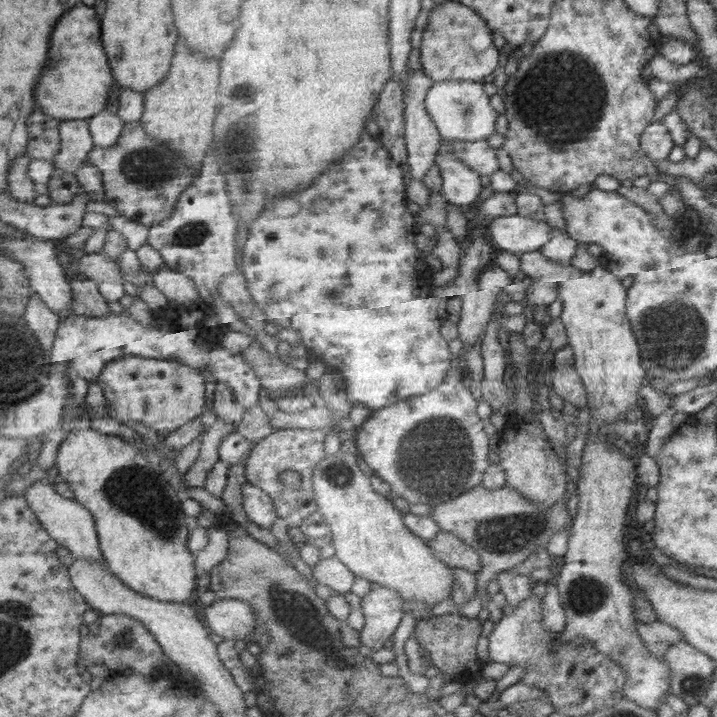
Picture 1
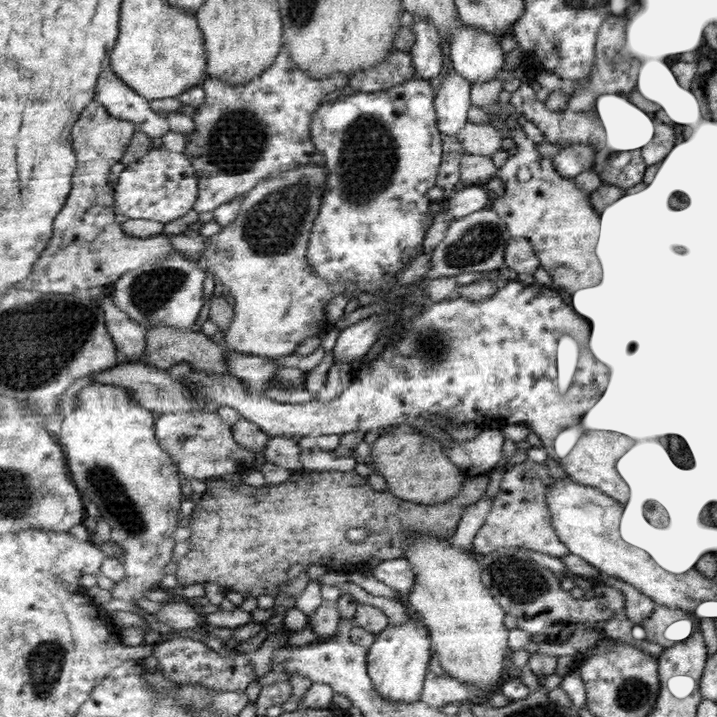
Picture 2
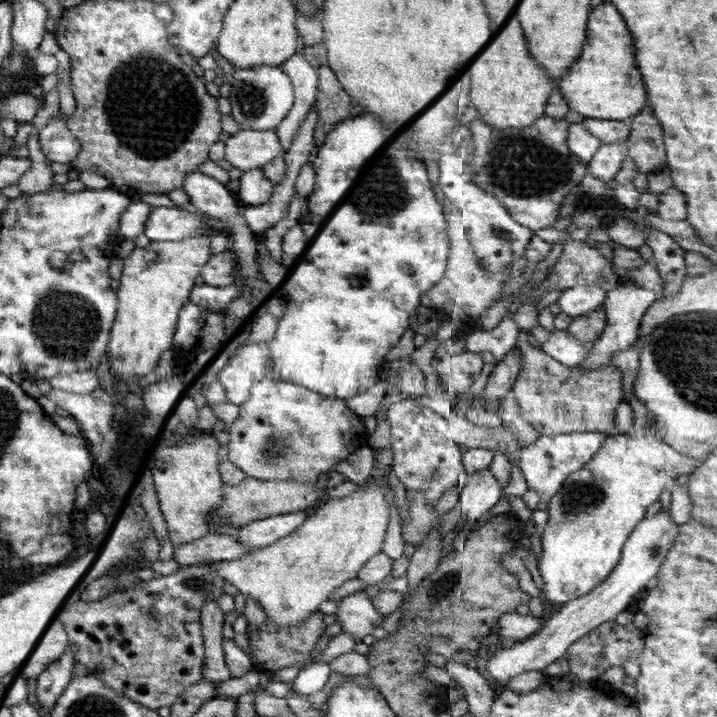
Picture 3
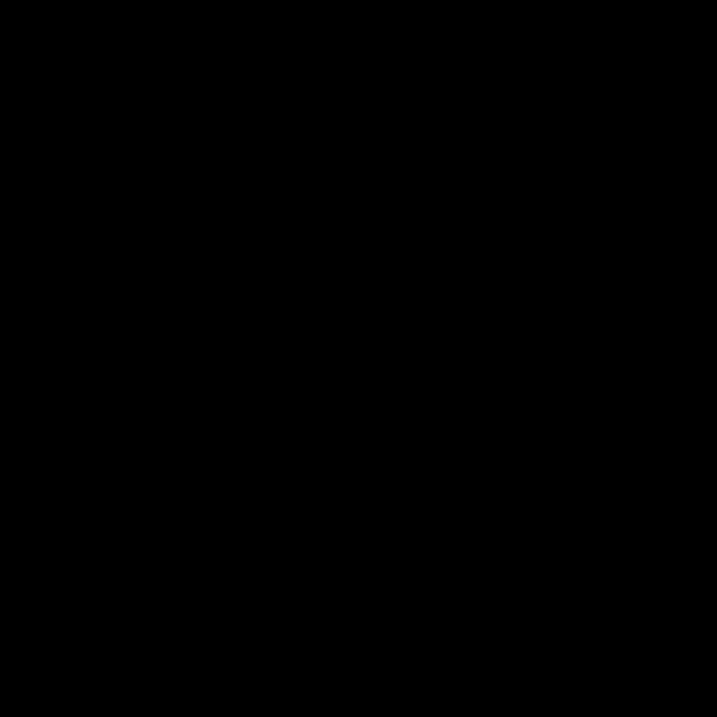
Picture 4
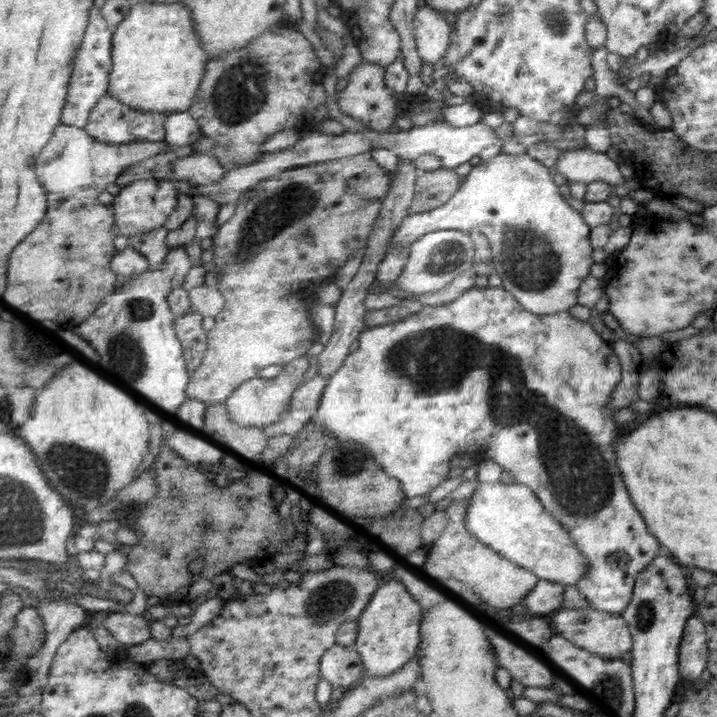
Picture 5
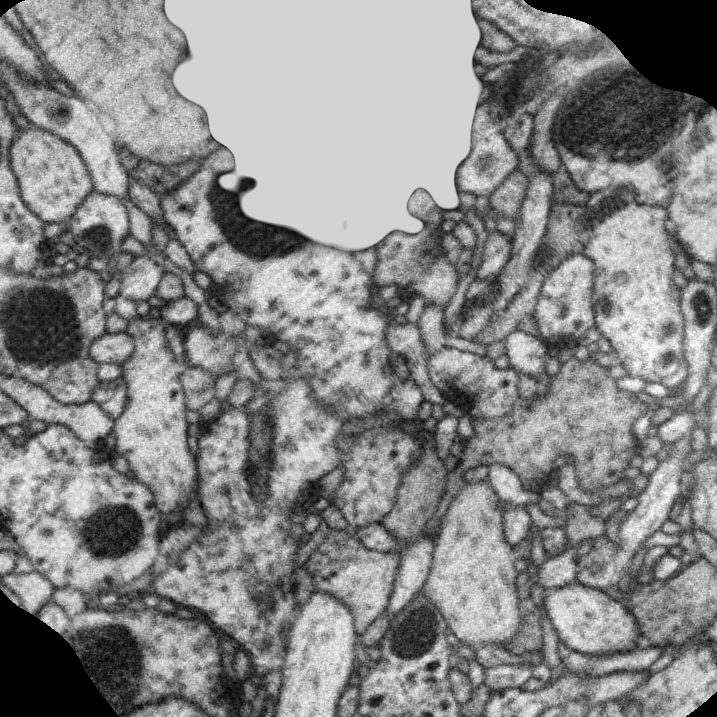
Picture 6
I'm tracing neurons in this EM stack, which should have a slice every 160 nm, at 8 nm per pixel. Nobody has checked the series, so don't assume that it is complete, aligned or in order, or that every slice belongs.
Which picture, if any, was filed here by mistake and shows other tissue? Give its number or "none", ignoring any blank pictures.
none

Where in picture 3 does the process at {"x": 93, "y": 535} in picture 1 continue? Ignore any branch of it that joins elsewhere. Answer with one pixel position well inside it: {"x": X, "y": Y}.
{"x": 644, "y": 549}

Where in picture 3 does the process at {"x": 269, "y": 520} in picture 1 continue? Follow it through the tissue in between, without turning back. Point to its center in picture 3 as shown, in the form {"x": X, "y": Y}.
{"x": 483, "y": 490}

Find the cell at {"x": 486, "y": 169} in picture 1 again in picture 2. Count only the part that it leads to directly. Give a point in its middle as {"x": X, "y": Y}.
{"x": 478, "y": 139}

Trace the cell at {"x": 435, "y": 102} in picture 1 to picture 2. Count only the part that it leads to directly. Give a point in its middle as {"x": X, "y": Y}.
{"x": 475, "y": 55}

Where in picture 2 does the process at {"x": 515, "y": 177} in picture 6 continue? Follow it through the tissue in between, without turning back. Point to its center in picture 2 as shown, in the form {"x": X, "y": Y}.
{"x": 164, "y": 347}

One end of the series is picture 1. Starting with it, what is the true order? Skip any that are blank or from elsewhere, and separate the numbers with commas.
1, 3, 6, 2, 5

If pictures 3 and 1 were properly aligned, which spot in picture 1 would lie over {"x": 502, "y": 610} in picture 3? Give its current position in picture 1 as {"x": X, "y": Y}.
{"x": 222, "y": 601}

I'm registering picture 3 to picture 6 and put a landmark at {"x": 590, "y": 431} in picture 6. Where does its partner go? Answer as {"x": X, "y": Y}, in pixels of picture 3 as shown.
{"x": 477, "y": 576}

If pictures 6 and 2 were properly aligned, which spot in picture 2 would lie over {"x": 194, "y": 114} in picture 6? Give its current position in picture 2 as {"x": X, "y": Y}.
{"x": 342, "y": 54}

